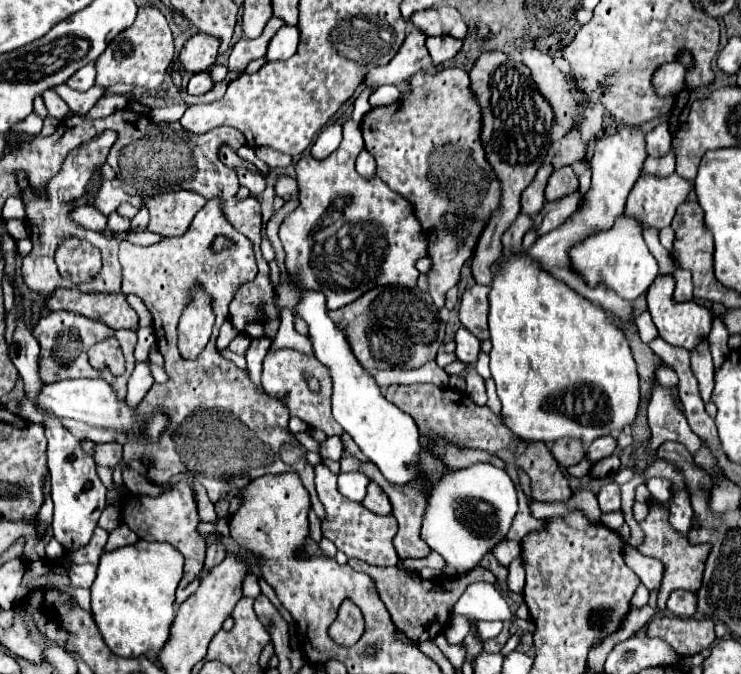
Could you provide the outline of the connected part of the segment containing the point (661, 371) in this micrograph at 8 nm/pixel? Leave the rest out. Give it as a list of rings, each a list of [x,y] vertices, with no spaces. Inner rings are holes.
[[[666,365],[658,367],[656,375],[658,375],[658,383],[662,383],[662,387],[674,387],[674,385],[678,383],[676,373],[674,373],[670,367],[666,367]]]

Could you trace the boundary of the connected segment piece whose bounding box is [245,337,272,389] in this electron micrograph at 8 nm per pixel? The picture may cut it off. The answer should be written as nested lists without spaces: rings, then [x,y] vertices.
[[[265,337],[252,339],[248,350],[246,351],[245,358],[250,378],[256,384],[258,389],[262,389],[262,361],[266,356],[268,349],[271,347],[271,343],[272,342]]]

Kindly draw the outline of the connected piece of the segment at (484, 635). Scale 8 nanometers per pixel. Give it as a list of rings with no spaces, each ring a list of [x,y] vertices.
[[[484,621],[478,623],[478,635],[482,641],[496,637],[500,631],[502,631],[502,623],[496,623],[496,621],[494,623],[484,623]]]

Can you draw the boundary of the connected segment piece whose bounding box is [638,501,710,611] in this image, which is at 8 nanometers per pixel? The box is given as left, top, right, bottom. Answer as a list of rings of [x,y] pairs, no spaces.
[[[648,501],[648,517],[640,523],[640,527],[646,533],[644,543],[640,545],[640,553],[654,557],[658,561],[662,561],[666,565],[664,571],[664,579],[662,579],[662,587],[658,591],[658,607],[660,611],[664,609],[668,595],[676,589],[686,589],[686,591],[698,591],[698,587],[702,585],[702,575],[704,575],[704,563],[706,557],[710,553],[710,543],[698,543],[698,545],[690,545],[688,539],[684,535],[678,535],[676,531],[672,531],[670,521],[668,521],[668,509],[656,501]]]

